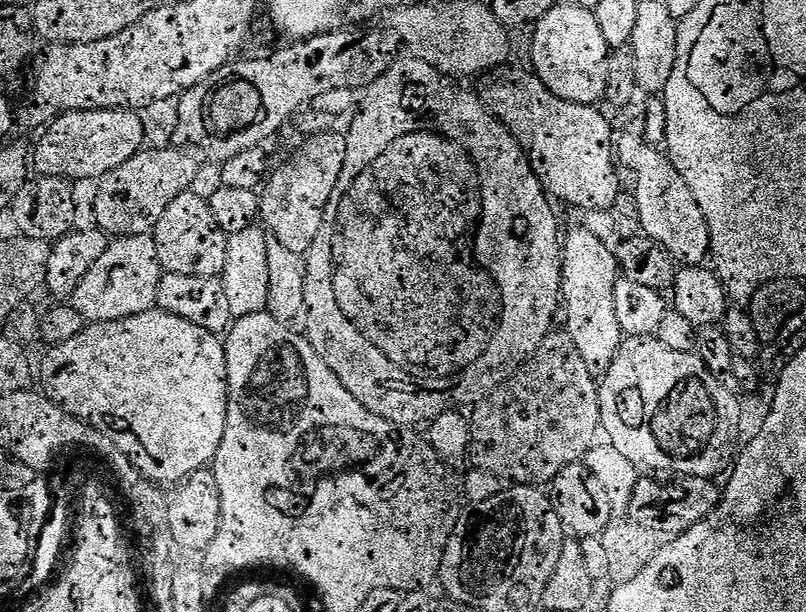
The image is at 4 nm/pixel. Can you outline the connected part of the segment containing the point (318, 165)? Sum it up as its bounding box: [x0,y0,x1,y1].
[259,130,348,255]

